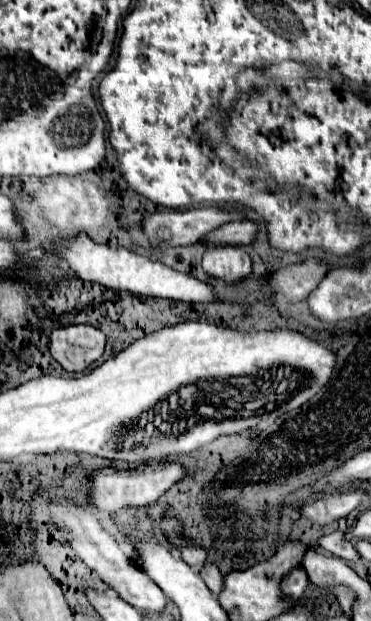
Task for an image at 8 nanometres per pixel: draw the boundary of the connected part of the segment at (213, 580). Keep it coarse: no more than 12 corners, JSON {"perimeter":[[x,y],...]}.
{"perimeter":[[205,561],[199,569],[213,593],[221,593],[223,575],[215,563]]}

